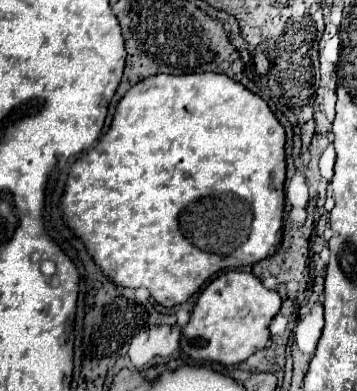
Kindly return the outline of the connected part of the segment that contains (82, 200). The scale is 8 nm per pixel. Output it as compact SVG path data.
M156 74L134 84L124 98L118 102L110 130L86 150L68 172L64 196L60 198L60 210L64 224L84 242L88 254L102 270L102 274L122 288L148 288L152 298L160 306L178 306L184 304L200 286L210 280L214 274L226 268L240 268L248 264L256 264L268 256L272 256L282 240L282 214L284 214L284 176L286 176L286 160L284 160L284 128L270 112L268 104L246 90L242 84L234 82L224 74L182 74L168 76Z

